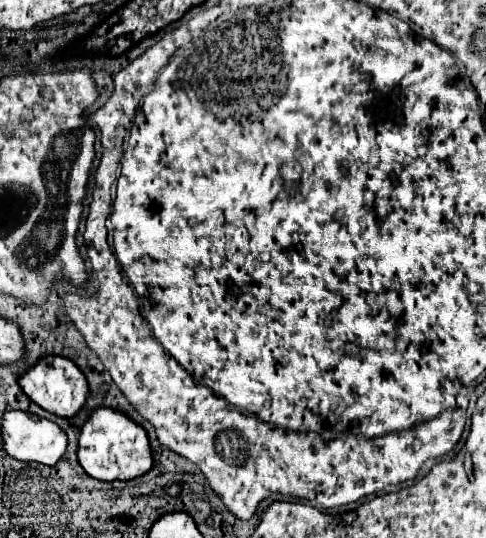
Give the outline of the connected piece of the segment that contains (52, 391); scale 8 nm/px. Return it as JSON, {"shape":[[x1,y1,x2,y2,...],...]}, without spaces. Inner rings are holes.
{"shape":[[62,356,40,358,38,364,34,368,30,368,18,382,30,400,34,400,46,412,52,412,62,418,70,418,74,414,78,414,82,410,82,406,86,404,86,400,90,398,90,388,88,388,84,374,80,372,80,368]]}

